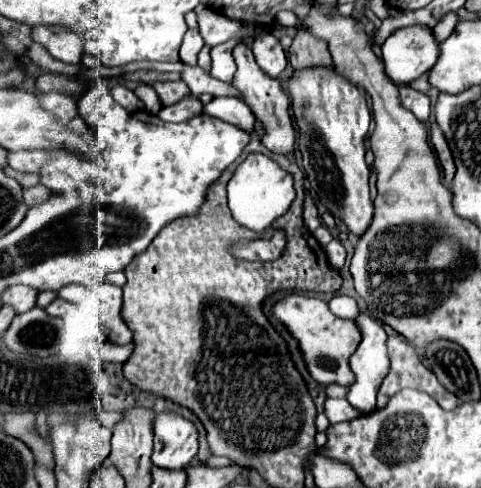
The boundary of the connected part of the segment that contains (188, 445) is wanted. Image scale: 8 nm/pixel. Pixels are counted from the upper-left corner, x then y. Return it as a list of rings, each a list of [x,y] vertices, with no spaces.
[[[162,412],[154,420],[152,462],[160,468],[180,470],[198,452],[198,428],[174,412]]]

